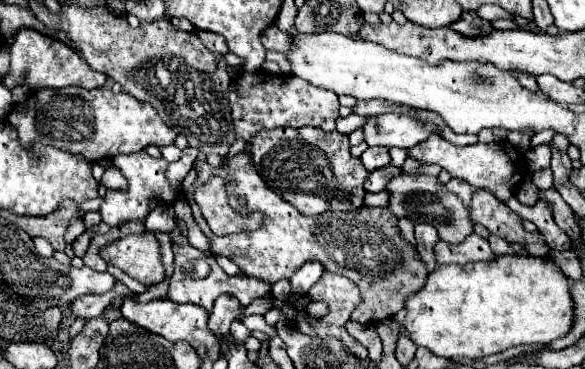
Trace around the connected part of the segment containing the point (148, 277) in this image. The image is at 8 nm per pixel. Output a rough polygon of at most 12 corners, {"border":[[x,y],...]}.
{"border":[[126,236],[98,254],[144,286],[164,280],[158,240]]}

